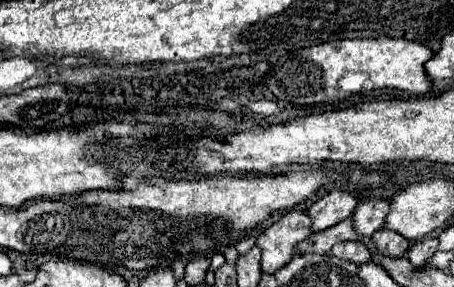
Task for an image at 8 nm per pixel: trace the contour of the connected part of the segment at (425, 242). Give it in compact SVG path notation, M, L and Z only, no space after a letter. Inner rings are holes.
M428 237L428 239L422 239L418 243L414 243L408 251L406 251L406 257L410 259L410 263L414 267L424 267L424 263L438 251L438 239L436 237Z

